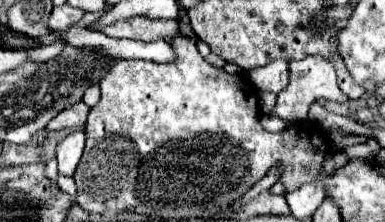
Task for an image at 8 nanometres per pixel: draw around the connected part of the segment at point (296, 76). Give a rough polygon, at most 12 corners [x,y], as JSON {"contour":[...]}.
{"contour":[[320,55],[290,61],[270,117],[304,121],[316,99],[348,101]]}

